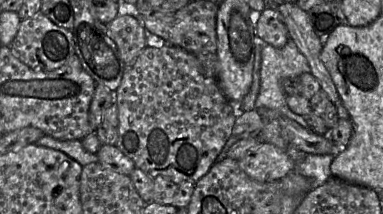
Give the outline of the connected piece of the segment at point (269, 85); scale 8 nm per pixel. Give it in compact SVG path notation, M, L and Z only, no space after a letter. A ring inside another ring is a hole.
M289 38L282 48L275 48L265 43L261 51L260 90L255 101L255 108L275 110L296 122L306 130L308 127L304 117L292 112L286 103L286 95L282 91L281 81L286 77L299 77L310 72L306 57Z

